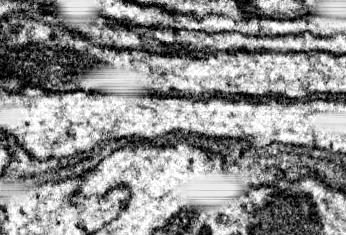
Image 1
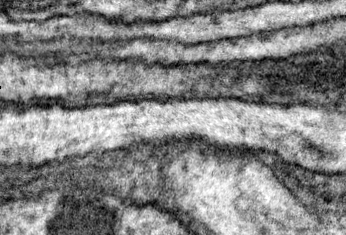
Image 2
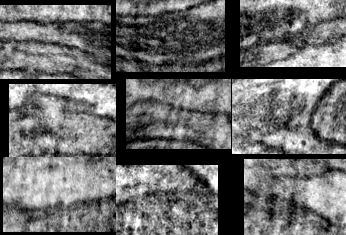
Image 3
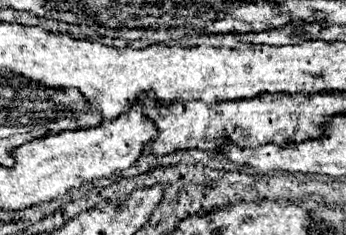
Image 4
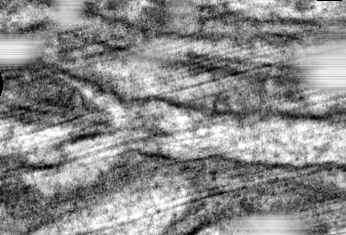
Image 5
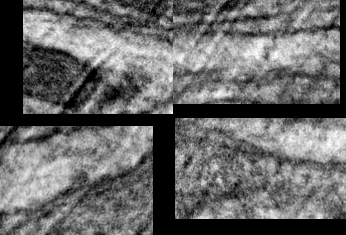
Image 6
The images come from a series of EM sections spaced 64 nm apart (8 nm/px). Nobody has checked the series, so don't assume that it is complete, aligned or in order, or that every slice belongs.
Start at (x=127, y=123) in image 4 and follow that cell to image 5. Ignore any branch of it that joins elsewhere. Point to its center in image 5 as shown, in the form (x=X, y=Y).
(x=86, y=160)

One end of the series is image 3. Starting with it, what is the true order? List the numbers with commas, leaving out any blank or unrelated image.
3, 6, 4, 5, 2, 1

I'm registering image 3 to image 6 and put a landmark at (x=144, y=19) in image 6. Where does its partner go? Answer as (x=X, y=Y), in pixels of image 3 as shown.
(x=272, y=36)

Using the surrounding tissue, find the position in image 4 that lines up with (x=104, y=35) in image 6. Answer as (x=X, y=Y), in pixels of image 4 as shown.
(x=48, y=46)

